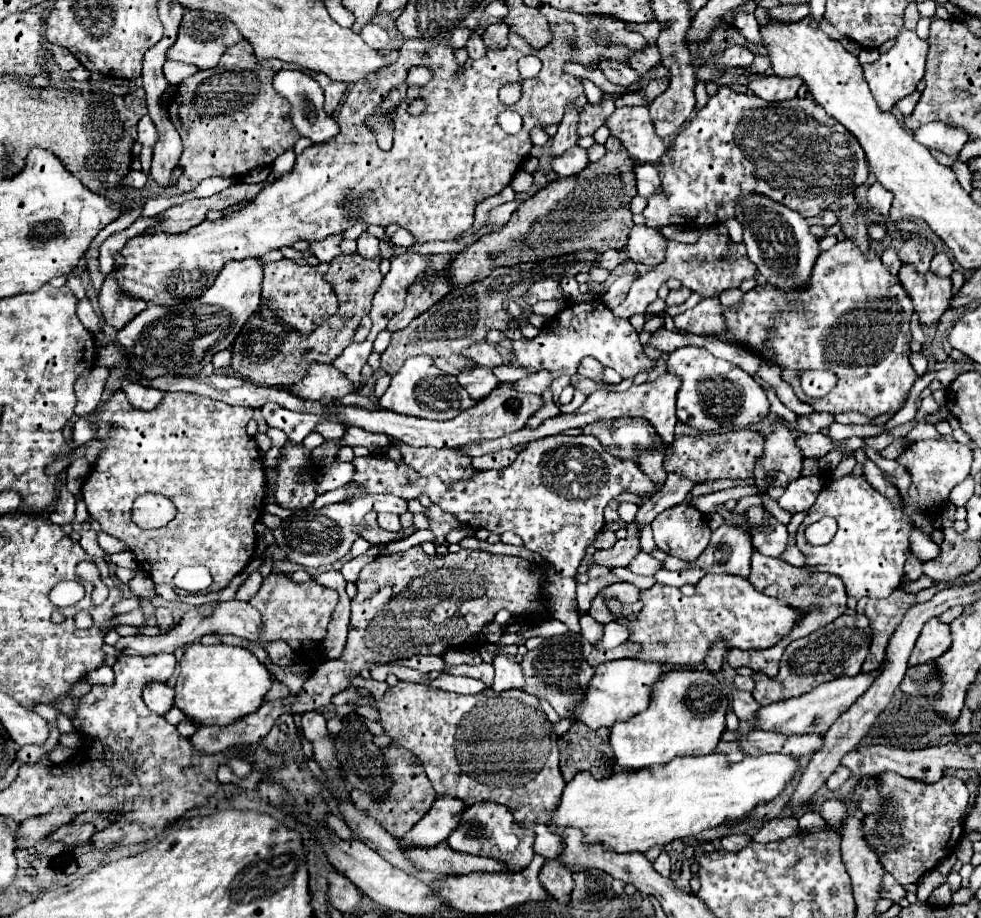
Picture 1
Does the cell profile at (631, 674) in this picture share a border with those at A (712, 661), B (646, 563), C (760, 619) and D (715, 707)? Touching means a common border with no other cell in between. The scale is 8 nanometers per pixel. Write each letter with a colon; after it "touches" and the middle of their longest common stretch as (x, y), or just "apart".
A: apart
B: apart
C: touches (653, 661)
D: touches (648, 702)

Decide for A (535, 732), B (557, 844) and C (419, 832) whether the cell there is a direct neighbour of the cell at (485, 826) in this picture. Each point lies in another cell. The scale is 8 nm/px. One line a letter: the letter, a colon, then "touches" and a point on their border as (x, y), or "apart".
A: touches (502, 805)
B: touches (529, 828)
C: touches (456, 826)

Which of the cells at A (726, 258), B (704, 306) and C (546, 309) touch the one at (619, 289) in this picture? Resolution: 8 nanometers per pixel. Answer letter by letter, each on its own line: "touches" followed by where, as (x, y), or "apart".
A: touches (627, 294)
B: apart
C: apart

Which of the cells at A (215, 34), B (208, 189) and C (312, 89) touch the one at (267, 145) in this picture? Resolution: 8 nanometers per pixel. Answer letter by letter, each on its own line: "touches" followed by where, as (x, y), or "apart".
A: touches (220, 57)
B: touches (215, 175)
C: touches (286, 99)

